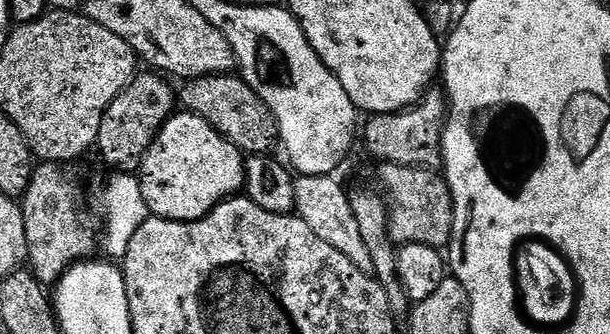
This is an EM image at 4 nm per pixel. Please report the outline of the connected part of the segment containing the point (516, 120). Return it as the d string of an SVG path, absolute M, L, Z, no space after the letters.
M509 101L500 110L502 121L493 121L486 127L486 137L477 140L477 157L483 158L481 166L484 167L485 177L497 183L497 189L508 193L518 193L529 189L529 181L541 173L541 165L545 165L545 153L549 153L549 141L545 141L545 129L541 129L541 121L537 121L537 113L517 101Z

